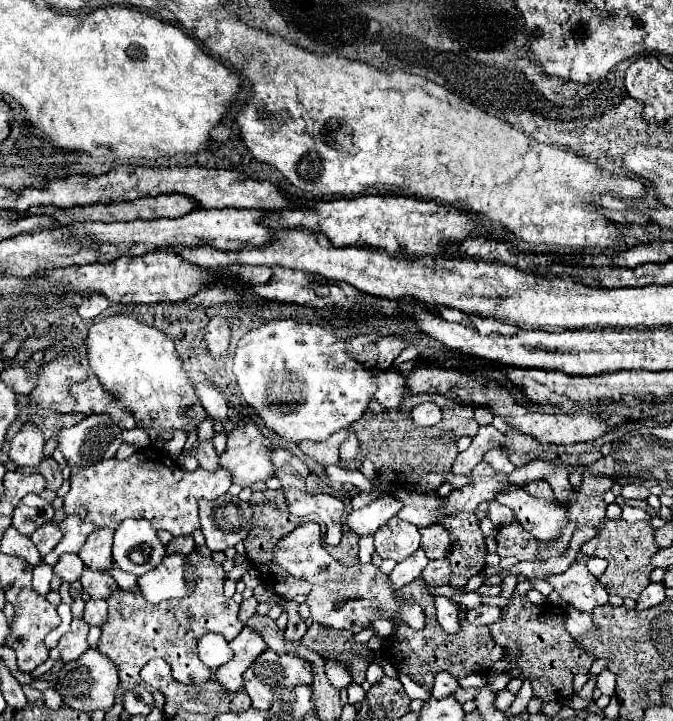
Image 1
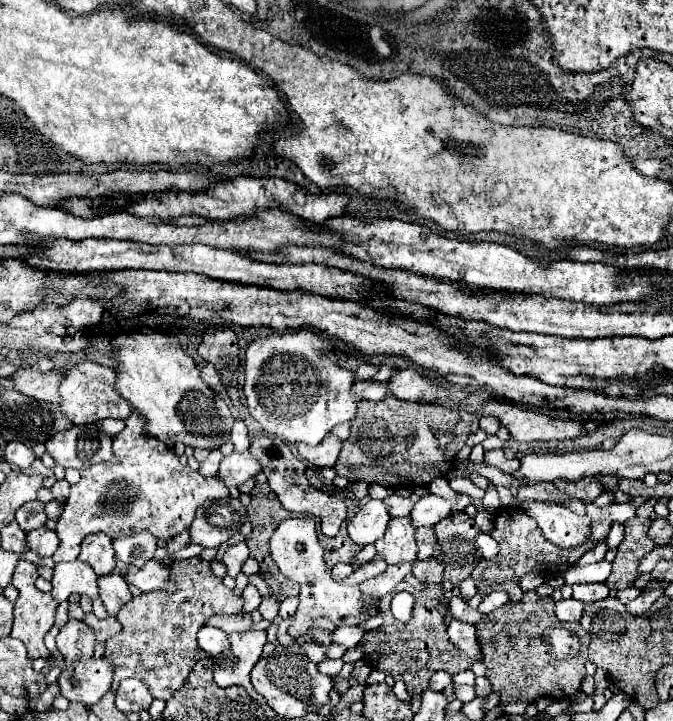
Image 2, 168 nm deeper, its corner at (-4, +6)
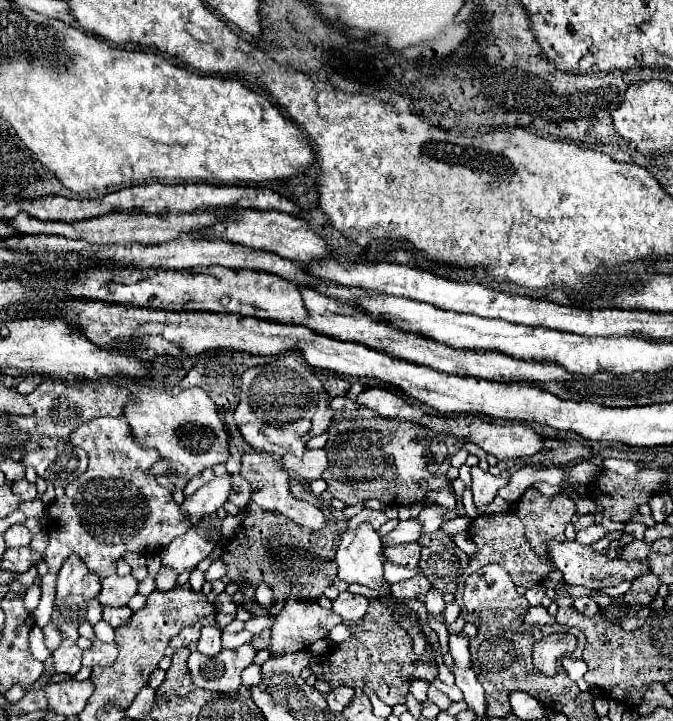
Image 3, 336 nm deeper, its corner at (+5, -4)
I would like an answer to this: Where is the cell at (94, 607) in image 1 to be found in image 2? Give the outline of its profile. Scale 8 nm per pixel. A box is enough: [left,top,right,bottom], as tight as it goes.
[84,614,120,642]

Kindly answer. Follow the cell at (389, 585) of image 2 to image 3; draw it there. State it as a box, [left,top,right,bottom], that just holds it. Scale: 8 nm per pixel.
[333,590,371,622]

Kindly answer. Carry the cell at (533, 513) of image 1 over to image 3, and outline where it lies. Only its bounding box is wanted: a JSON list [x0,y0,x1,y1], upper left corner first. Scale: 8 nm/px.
[547,540,651,588]

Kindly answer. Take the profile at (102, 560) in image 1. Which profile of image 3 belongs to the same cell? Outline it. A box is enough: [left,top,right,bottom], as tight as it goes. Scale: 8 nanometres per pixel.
[51,554,101,640]

